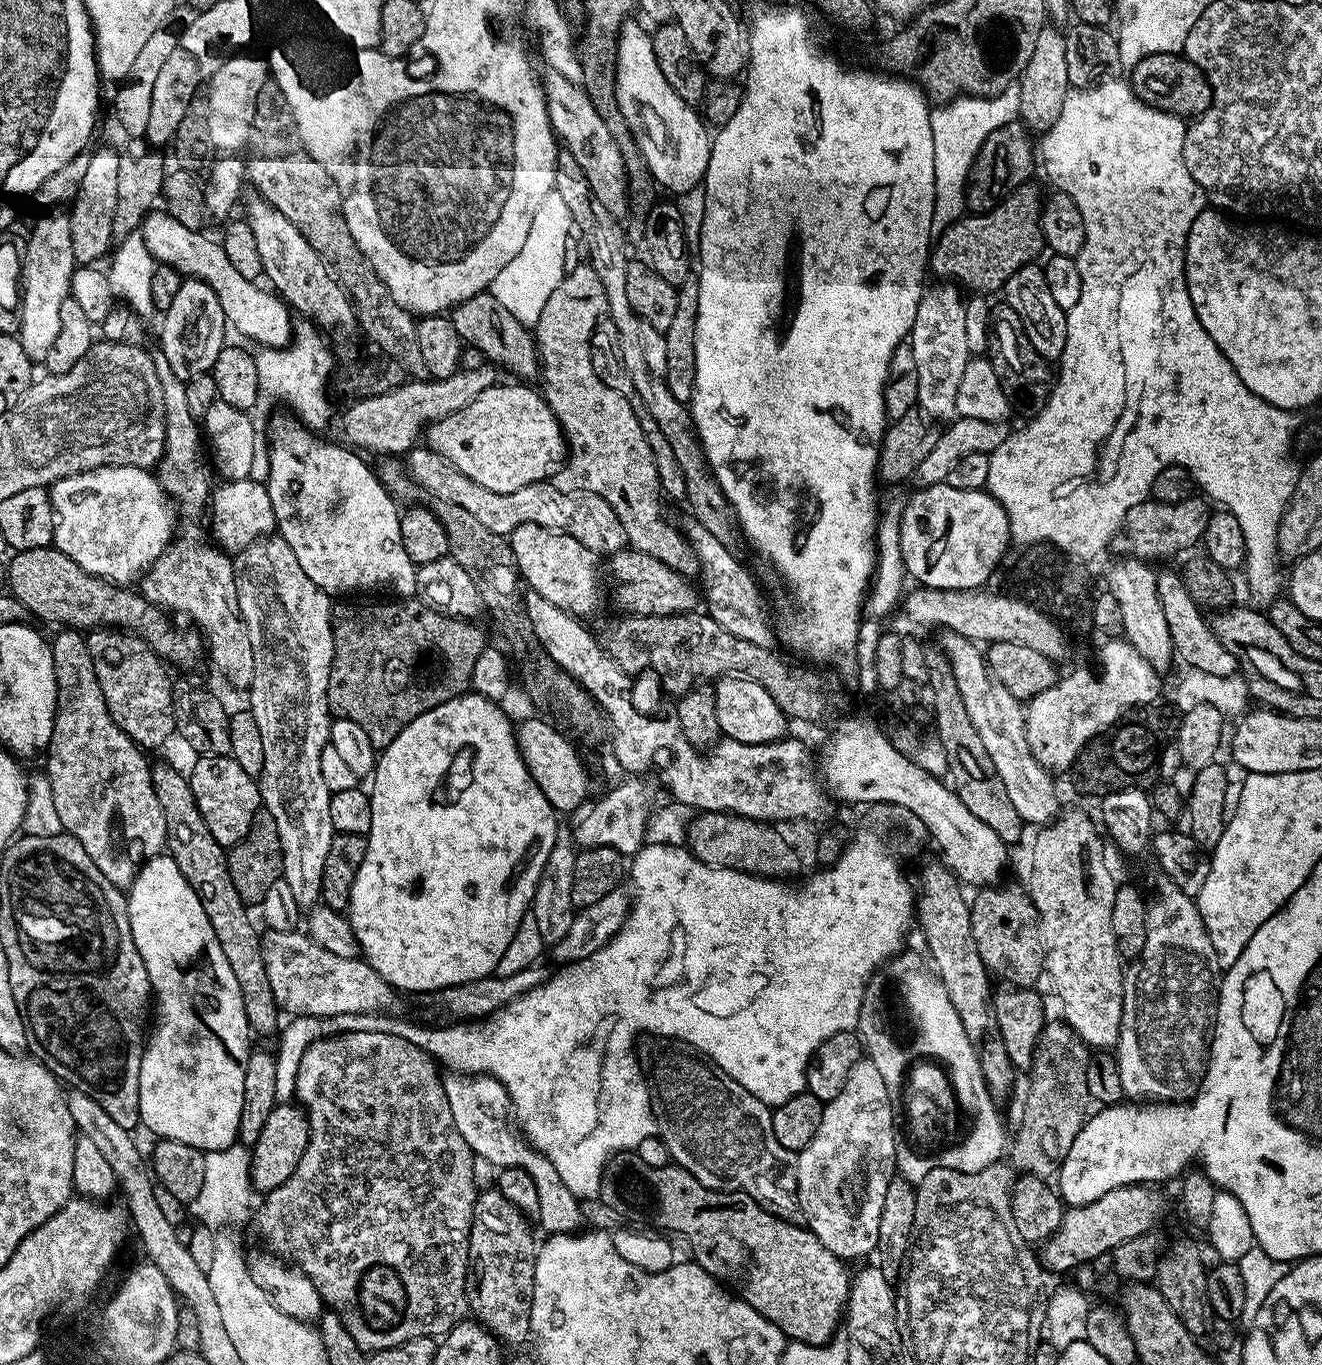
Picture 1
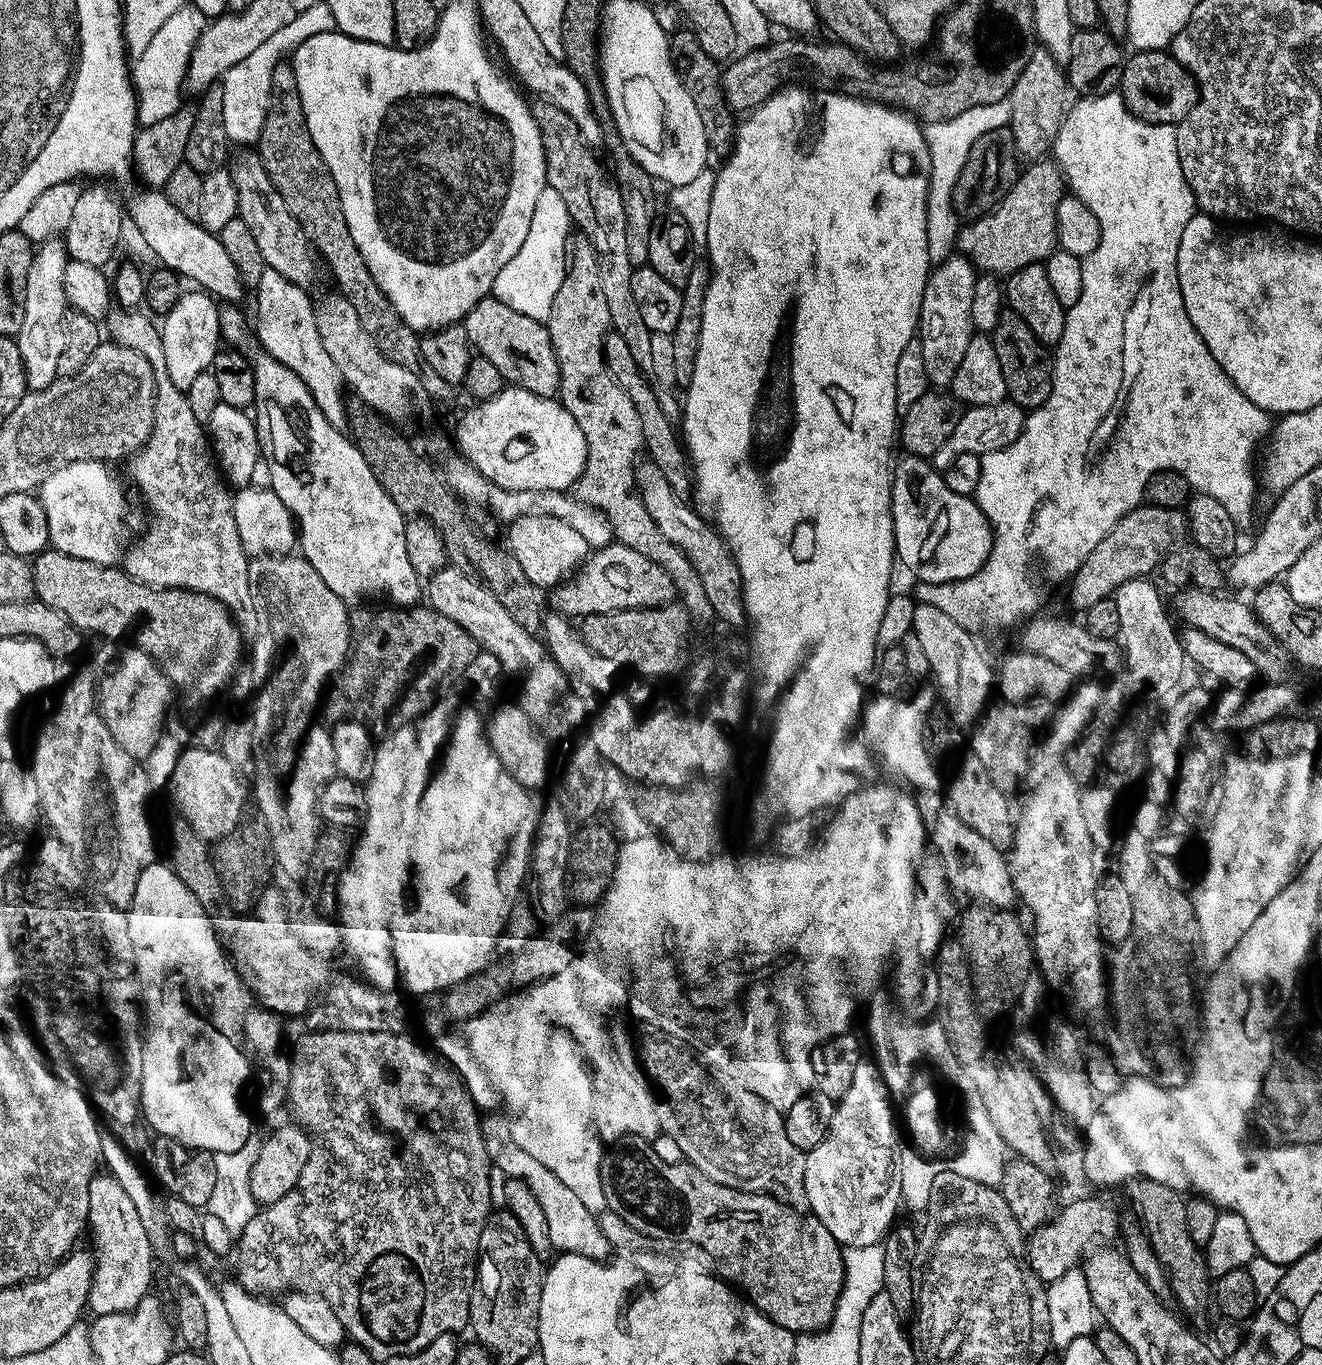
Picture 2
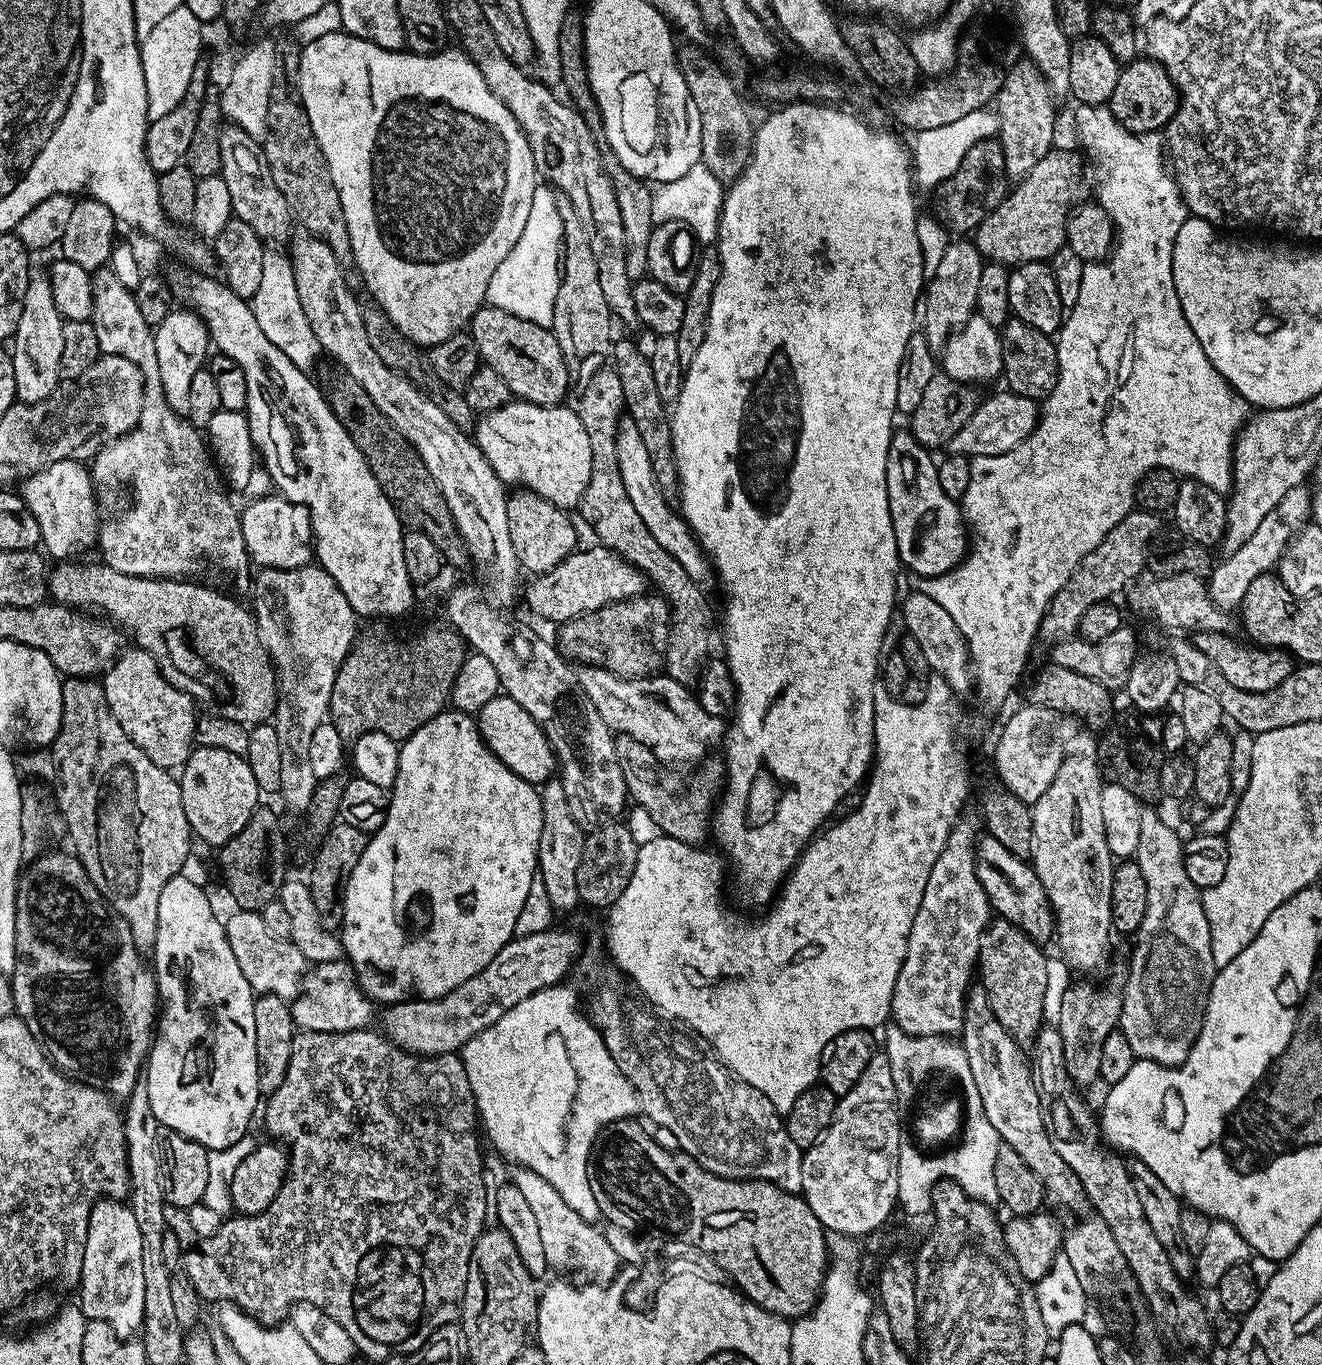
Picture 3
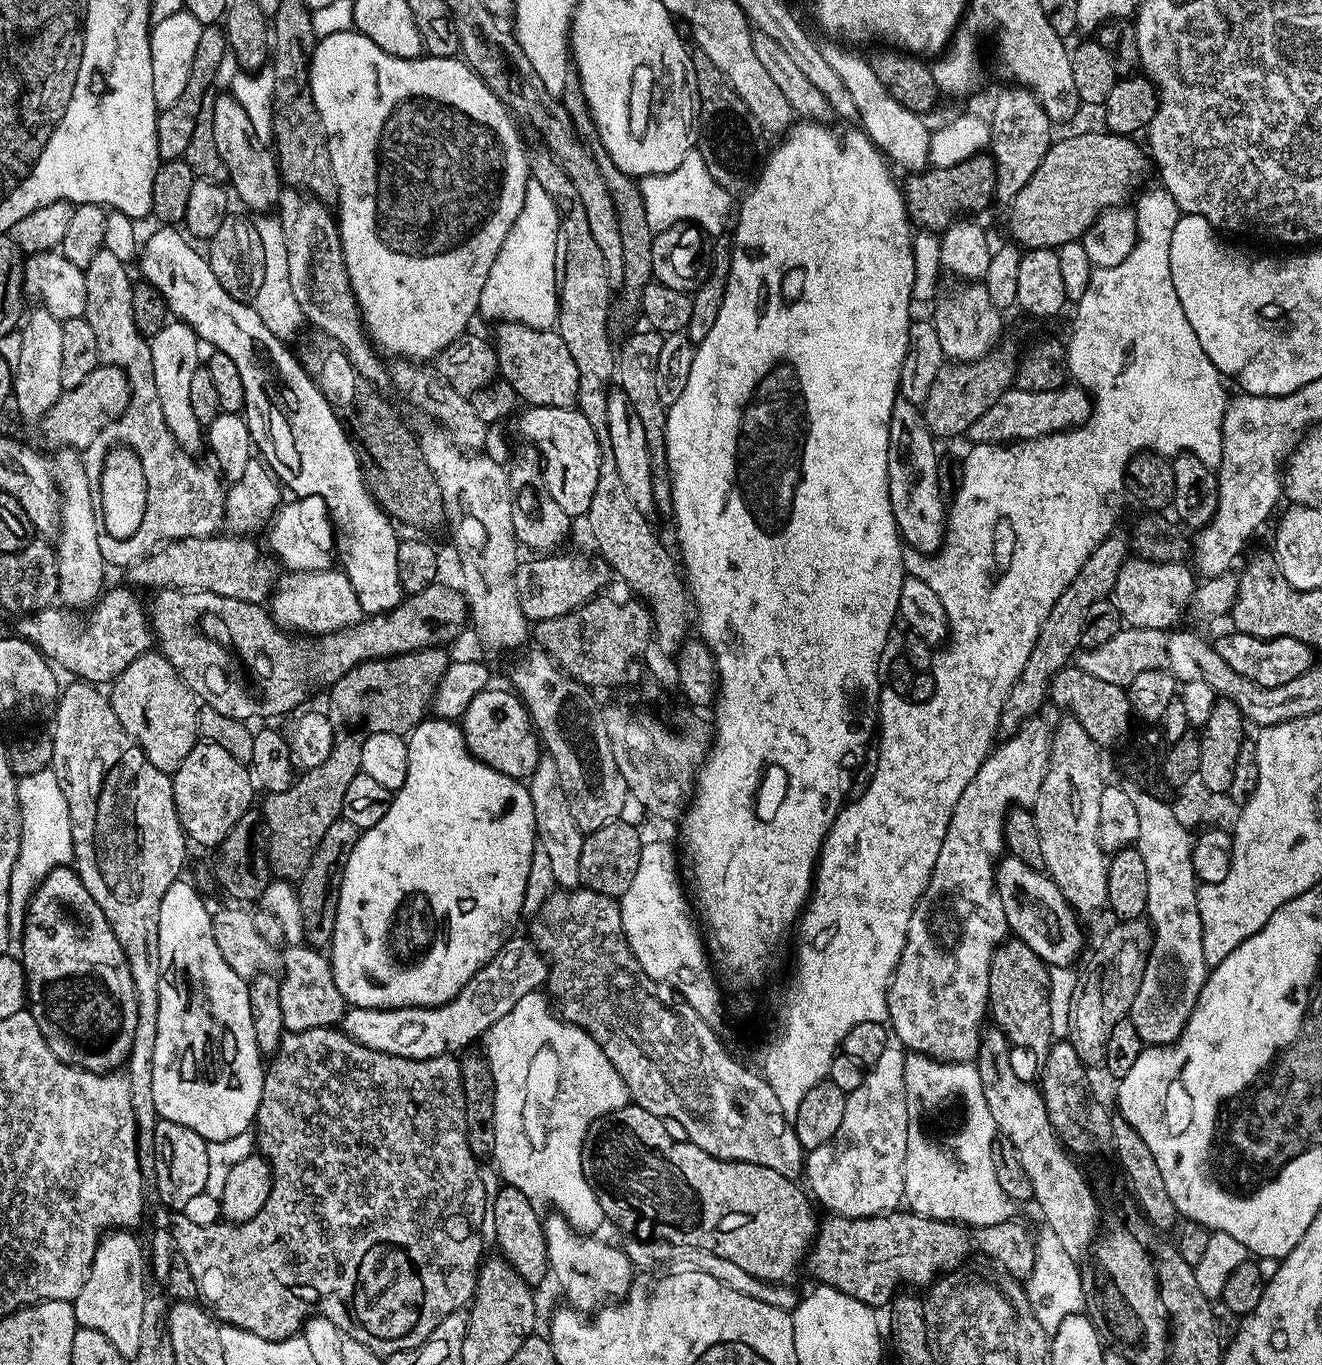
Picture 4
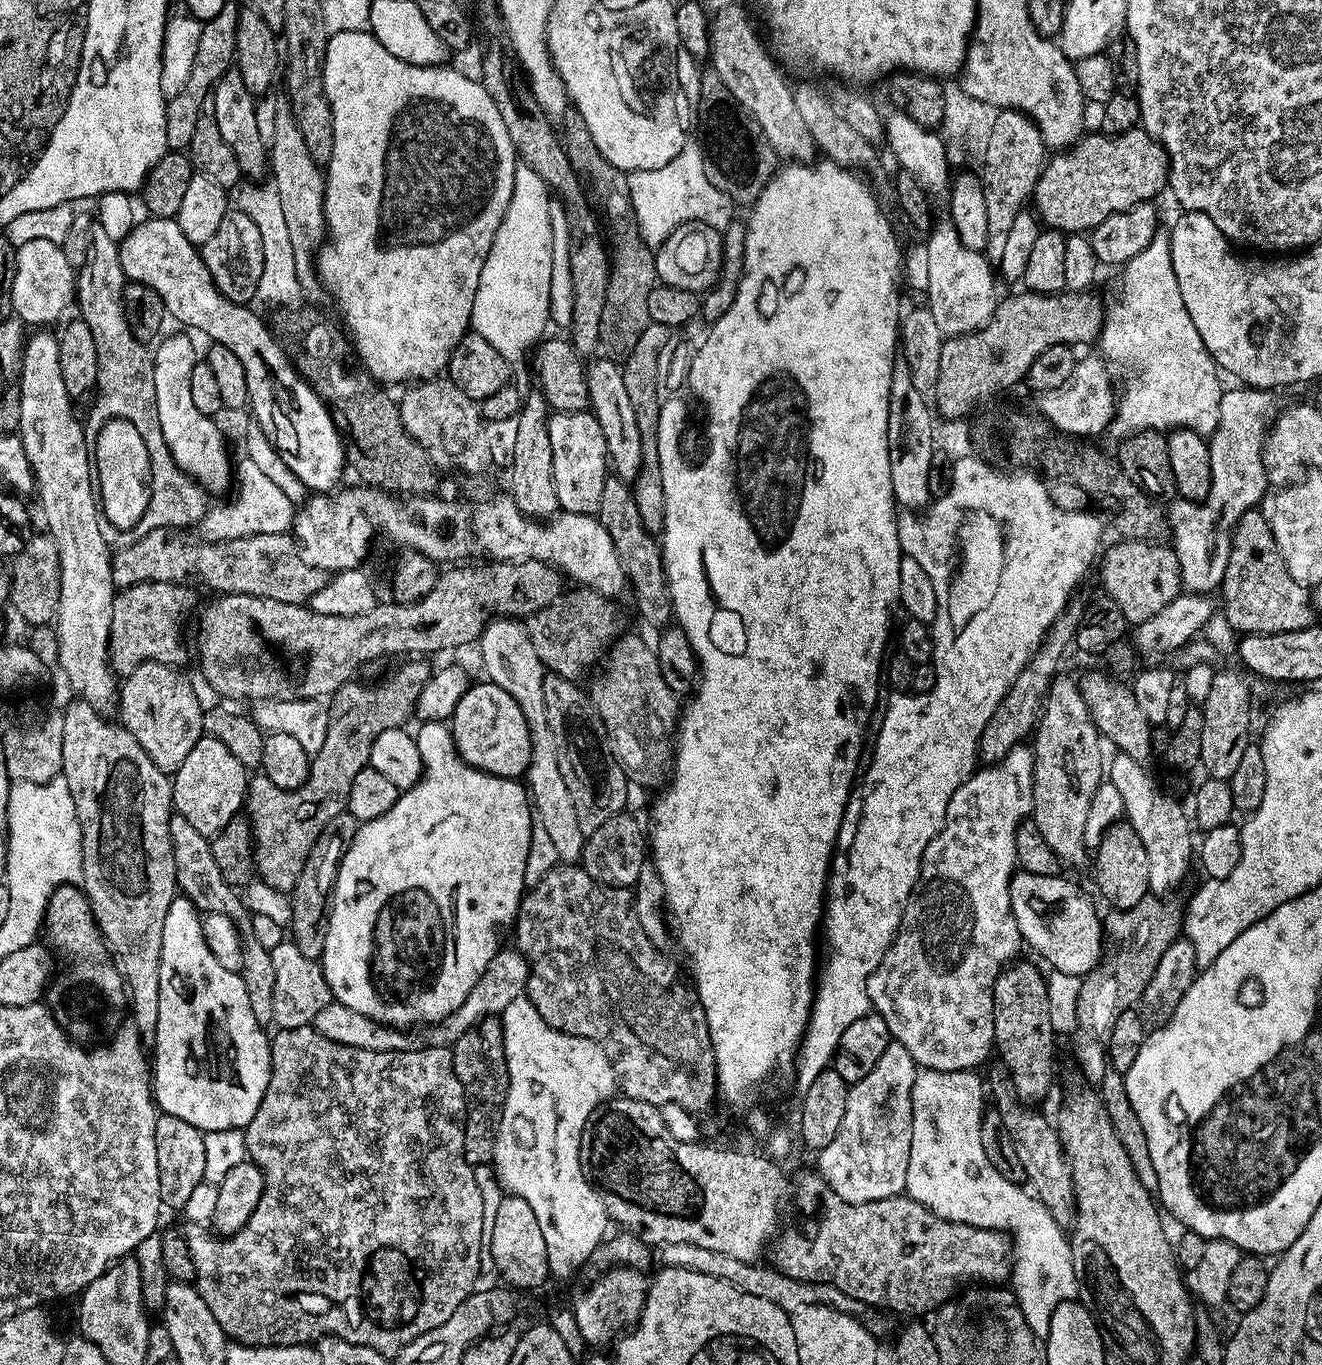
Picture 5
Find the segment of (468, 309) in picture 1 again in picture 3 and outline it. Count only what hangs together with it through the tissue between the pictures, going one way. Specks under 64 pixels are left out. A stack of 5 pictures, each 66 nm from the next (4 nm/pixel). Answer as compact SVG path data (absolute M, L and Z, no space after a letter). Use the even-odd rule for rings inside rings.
M491 306L479 308L472 315L470 335L480 353L481 361L489 368L496 368L498 374L510 386L513 397L526 403L536 403L542 407L563 405L570 396L570 369L568 359L562 354L562 346L558 346L558 338L551 328L543 328L534 322L526 322L526 318L518 318L514 314L506 314L506 310L498 310Z

